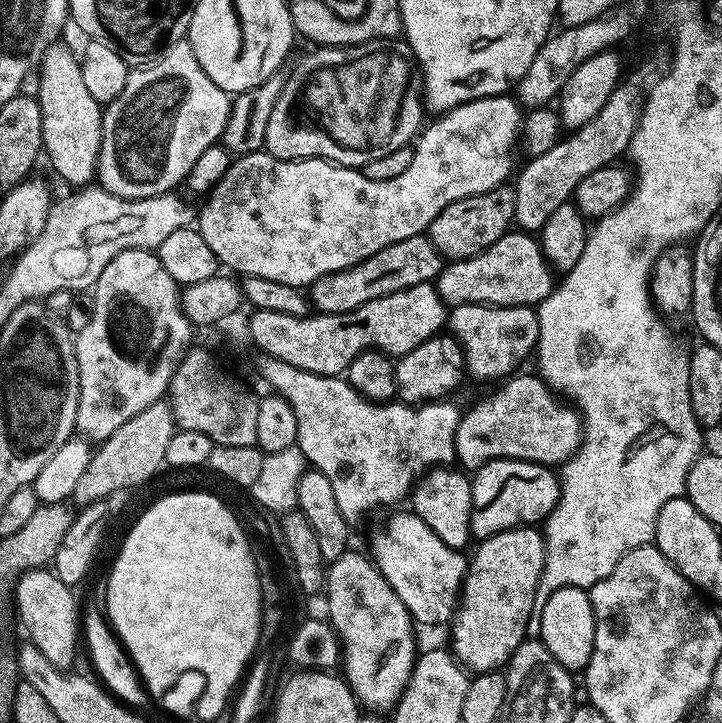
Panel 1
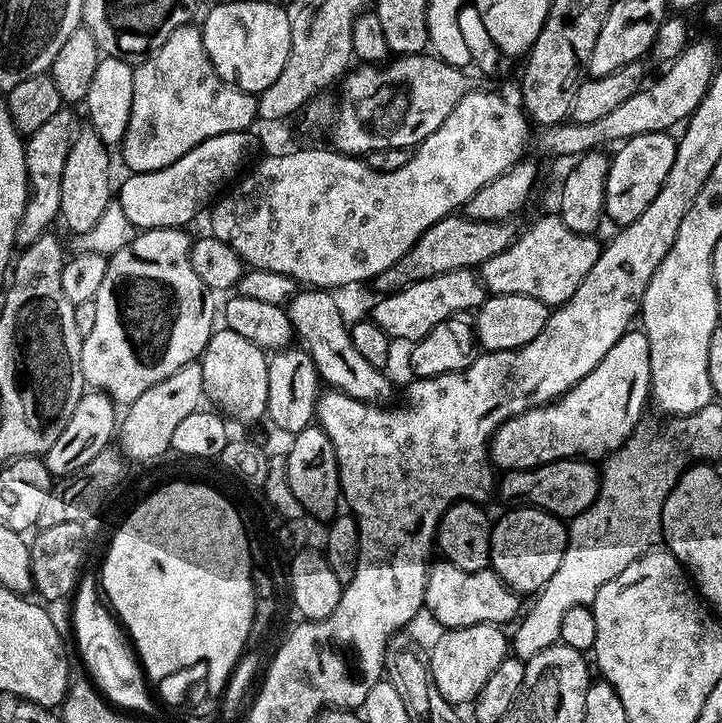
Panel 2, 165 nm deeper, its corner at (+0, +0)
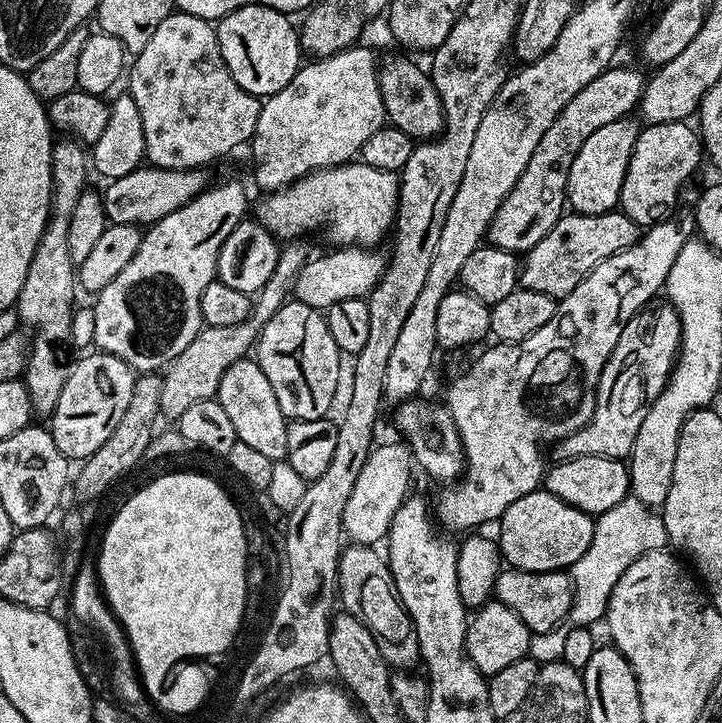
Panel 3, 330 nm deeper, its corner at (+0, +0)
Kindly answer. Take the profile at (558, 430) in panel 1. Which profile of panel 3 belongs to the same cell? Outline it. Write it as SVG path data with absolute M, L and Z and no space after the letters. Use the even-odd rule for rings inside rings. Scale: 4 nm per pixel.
M656 298L644 305L626 322L622 330L622 338L618 338L618 346L614 346L614 354L606 362L602 370L602 378L596 387L596 405L594 414L574 434L570 434L559 444L555 445L554 454L556 460L569 460L570 458L582 458L583 456L597 456L598 458L614 458L624 460L632 453L634 438L638 438L638 426L642 426L642 418L646 418L646 410L662 394L662 390L668 381L668 375L676 365L676 355L680 353L680 319L669 304L667 299Z

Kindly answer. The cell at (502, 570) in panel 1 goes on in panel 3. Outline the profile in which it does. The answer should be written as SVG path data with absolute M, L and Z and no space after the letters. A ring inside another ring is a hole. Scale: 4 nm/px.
M537 490L518 498L503 512L498 521L500 555L510 568L531 572L559 572L571 569L594 538L594 520L588 513L554 498L554 494Z

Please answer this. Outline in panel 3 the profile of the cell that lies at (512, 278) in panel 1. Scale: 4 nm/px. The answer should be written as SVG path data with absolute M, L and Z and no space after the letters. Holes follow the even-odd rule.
M613 210L606 214L565 214L552 230L532 249L523 253L519 287L538 290L557 298L569 296L606 258L623 252L638 239L638 226L624 212Z

